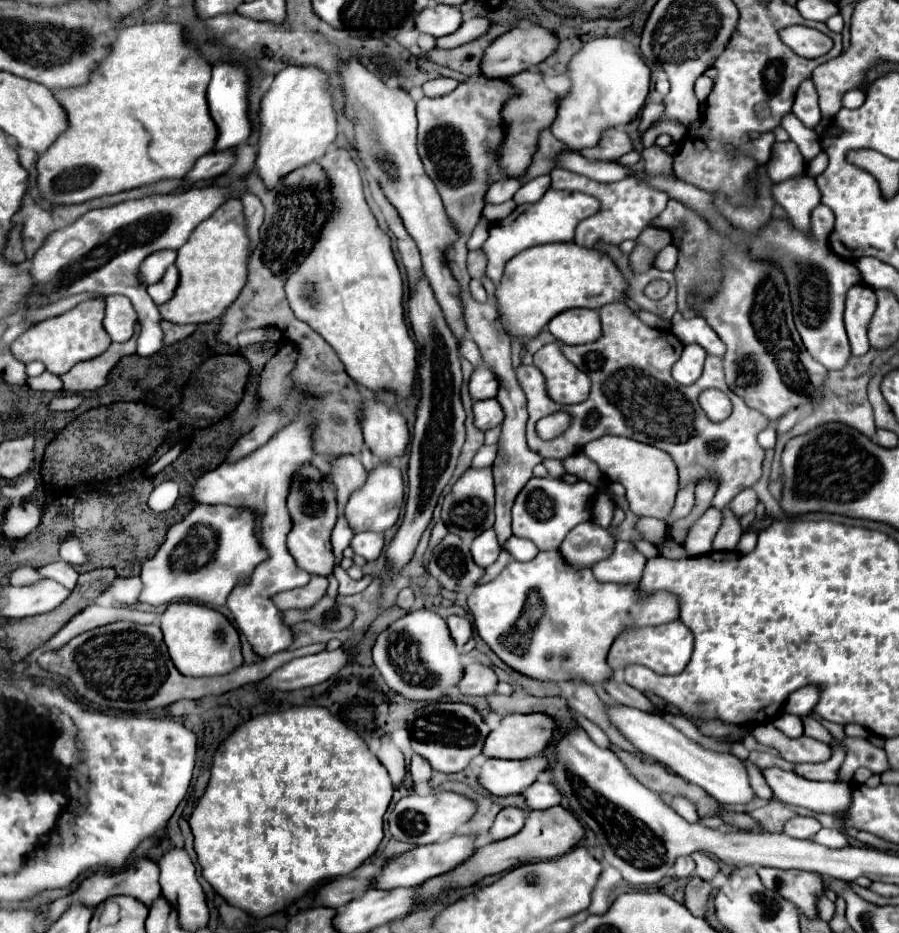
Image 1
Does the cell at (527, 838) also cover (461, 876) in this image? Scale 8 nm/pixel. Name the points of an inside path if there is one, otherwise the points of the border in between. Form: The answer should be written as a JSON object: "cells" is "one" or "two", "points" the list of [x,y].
{"cells":"one","points":[[495,859]]}

